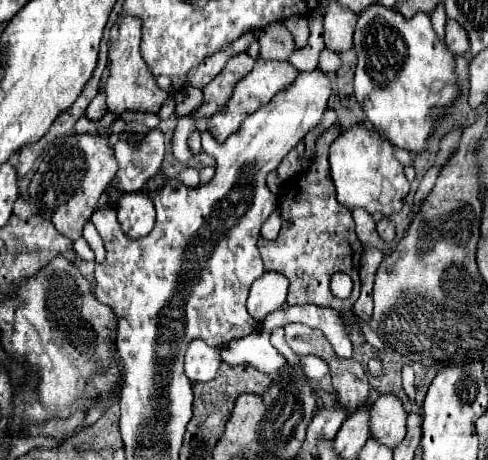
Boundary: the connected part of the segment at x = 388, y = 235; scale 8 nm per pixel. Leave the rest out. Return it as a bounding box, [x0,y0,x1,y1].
[376,217,396,243]

